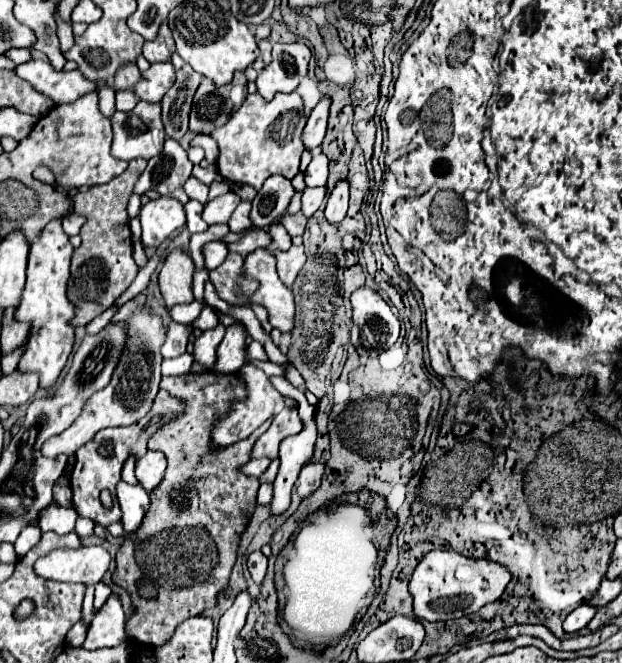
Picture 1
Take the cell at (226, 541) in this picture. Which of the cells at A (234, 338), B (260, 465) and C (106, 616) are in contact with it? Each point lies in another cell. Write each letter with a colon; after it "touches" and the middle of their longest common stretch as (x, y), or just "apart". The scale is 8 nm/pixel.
A: touches (221, 373)
B: touches (245, 473)
C: touches (124, 629)

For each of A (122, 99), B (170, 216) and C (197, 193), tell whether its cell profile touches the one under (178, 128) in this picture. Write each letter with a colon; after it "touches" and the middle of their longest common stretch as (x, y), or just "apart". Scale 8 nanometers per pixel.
A: apart
B: apart
C: apart

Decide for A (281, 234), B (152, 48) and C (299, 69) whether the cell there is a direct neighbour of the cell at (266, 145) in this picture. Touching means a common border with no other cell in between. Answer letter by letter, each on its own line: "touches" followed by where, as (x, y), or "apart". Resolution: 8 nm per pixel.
A: apart
B: apart
C: touches (274, 96)

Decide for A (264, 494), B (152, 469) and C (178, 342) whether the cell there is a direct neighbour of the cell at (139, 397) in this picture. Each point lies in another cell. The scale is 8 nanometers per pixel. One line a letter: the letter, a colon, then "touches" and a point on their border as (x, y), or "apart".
A: apart
B: apart
C: touches (163, 344)

